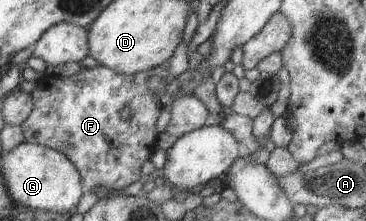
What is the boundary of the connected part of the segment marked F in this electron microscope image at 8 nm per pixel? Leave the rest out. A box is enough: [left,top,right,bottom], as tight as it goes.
[21,62,171,191]

